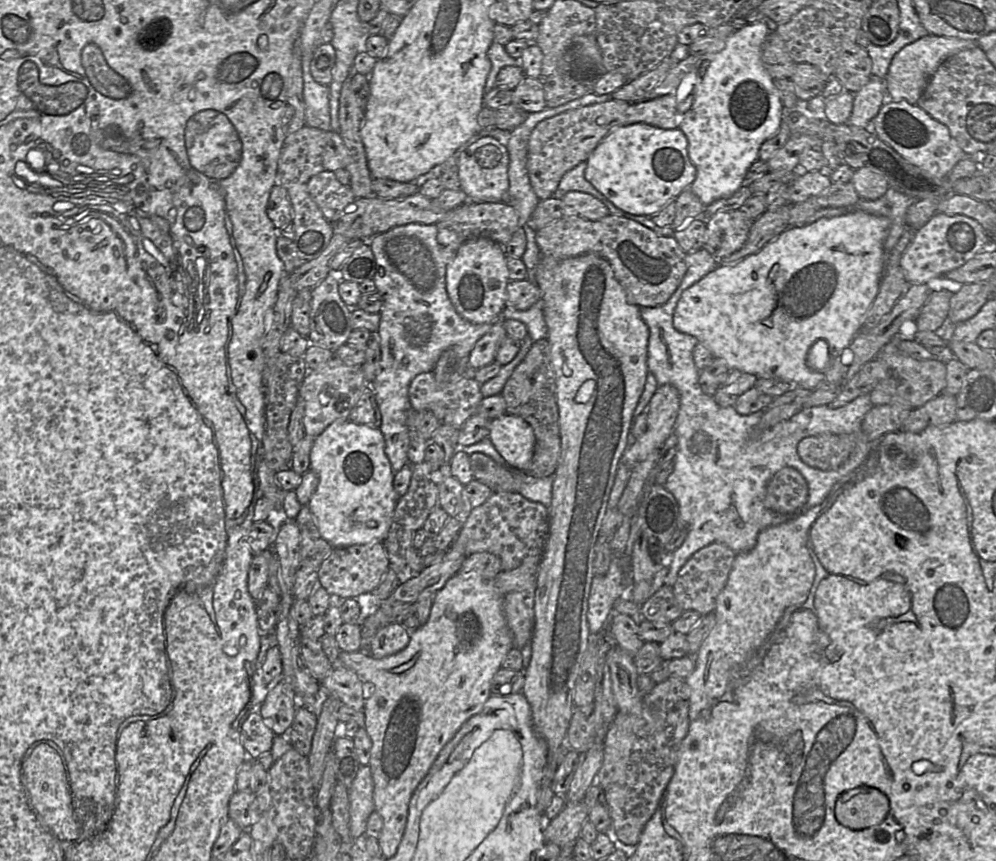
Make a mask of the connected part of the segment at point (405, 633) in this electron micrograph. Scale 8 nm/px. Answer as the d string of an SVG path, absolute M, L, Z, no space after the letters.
M389 623L374 635L367 653L376 659L393 655L408 645L410 632L401 623Z

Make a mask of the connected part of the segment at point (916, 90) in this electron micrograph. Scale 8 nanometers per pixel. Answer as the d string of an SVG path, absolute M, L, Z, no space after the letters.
M931 34L904 46L893 57L885 78L887 83L887 99L893 101L906 100L909 104L916 105L931 76L946 58L960 51L973 49L977 46L978 43L974 40Z

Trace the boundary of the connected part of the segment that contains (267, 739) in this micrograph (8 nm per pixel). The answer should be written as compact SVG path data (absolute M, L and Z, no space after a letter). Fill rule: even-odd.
M250 711L241 725L241 742L248 758L257 760L271 751L275 734L259 712Z

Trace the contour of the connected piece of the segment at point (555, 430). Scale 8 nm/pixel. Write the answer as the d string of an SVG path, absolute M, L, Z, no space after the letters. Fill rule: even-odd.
M547 338L534 342L524 359L517 365L500 393L506 403L506 414L519 416L533 428L535 449L527 470L534 478L545 478L555 473L561 452L559 413L556 402L555 375L550 361Z

